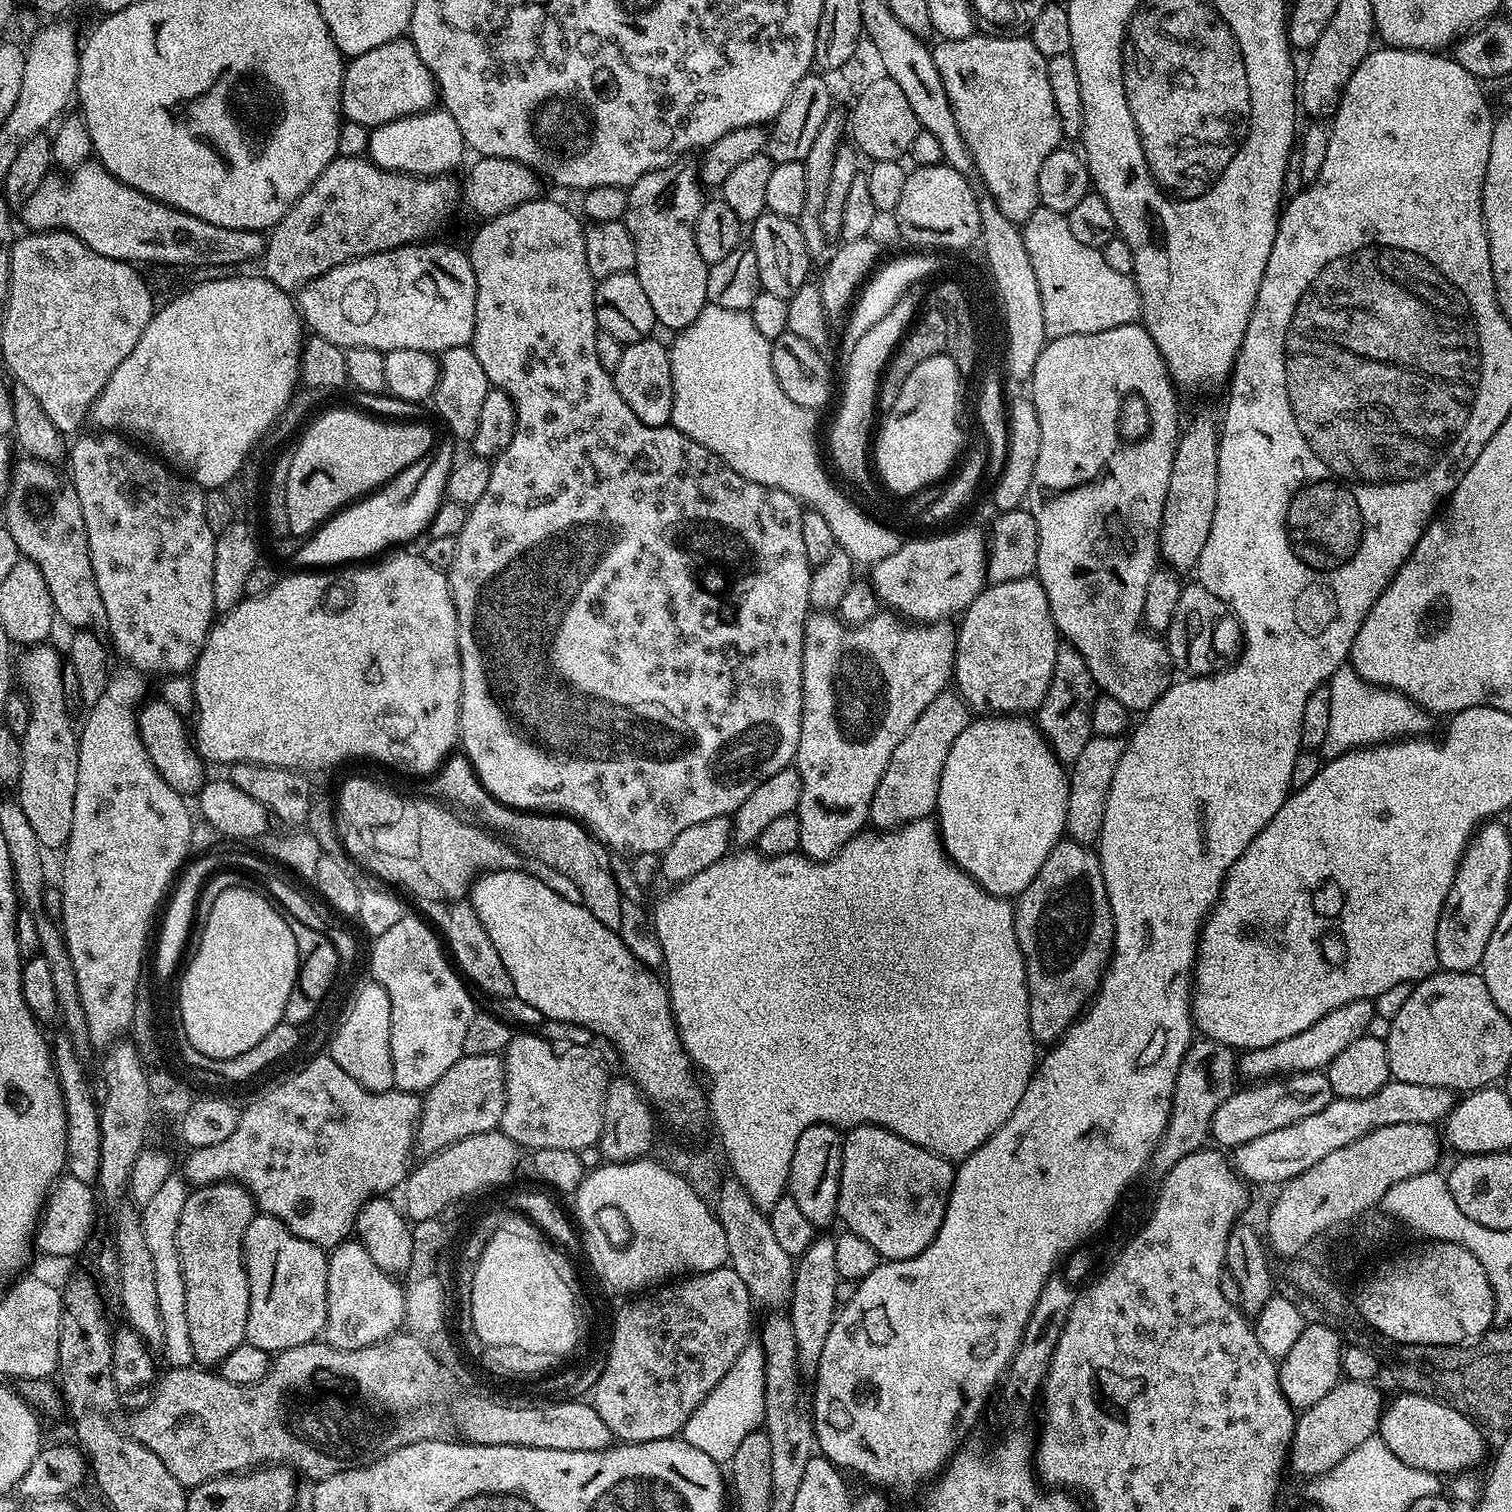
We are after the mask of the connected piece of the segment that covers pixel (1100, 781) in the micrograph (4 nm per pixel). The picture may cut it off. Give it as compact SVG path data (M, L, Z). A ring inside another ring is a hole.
M1093 736L1082 746L1082 754L1070 765L1068 772L1068 805L1066 806L1066 836L1079 844L1095 845L1100 839L1102 818L1106 818L1106 798L1114 782L1114 770L1124 753L1125 741L1118 736Z

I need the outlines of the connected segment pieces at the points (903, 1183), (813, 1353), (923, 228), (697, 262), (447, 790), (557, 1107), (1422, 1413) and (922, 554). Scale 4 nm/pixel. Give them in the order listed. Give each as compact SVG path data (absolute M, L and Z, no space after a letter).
M873 1124L847 1129L842 1143L844 1149L836 1207L839 1223L844 1223L847 1231L858 1234L858 1238L866 1238L866 1242L870 1242L883 1259L909 1260L916 1257L926 1246L930 1246L944 1221L952 1189L953 1161L943 1160L938 1154L922 1146L914 1146L914 1142L906 1142L906 1138Z
M826 1234L815 1237L795 1261L796 1273L792 1283L790 1307L786 1312L794 1330L794 1342L798 1346L800 1370L804 1374L815 1373L822 1358L822 1346L826 1346L826 1334L830 1334L830 1326L836 1320L838 1311L836 1291L842 1287L838 1266L834 1266L834 1238L824 1235Z
M943 162L913 167L894 213L901 234L924 250L931 244L960 244L964 250L971 249L980 234L980 211L977 193L972 193L968 184L971 184L969 177L958 174L958 170Z
M676 167L659 168L638 178L638 182L627 189L628 205L622 221L632 235L636 251L634 271L638 282L642 282L642 290L646 290L646 298L650 298L650 306L654 306L657 325L661 329L664 327L671 330L689 328L700 316L700 311L708 303L706 278L710 267L702 254L698 254L698 242L694 242L694 226L706 199L705 189L697 179L695 167Z
M463 754L449 756L440 765L432 782L433 797L439 798L445 805L473 812L477 816L475 819L485 829L511 842L524 853L525 857L537 856L546 867L557 868L555 870L557 873L570 877L579 899L590 910L590 914L594 914L594 918L598 918L602 926L618 928L621 917L619 910L621 894L620 887L616 885L613 861L608 861L609 849L597 840L583 823L564 814L541 814L536 810L509 808L507 804L494 799L488 793L484 783L476 777L474 766Z
M513 1035L512 1041L508 1043L508 1047L502 1053L504 1061L504 1093L506 1094L506 1102L502 1110L502 1118L500 1119L499 1131L505 1132L514 1143L520 1145L524 1150L535 1150L538 1148L555 1148L557 1150L574 1150L583 1153L584 1148L588 1148L597 1143L600 1139L600 1132L604 1129L604 1099L606 1098L606 1090L610 1079L609 1073L604 1073L604 1068L596 1060L591 1060L588 1056L559 1056L546 1041L540 1036L520 1036Z
M1404 1392L1398 1395L1390 1400L1380 1415L1378 1436L1391 1453L1407 1466L1437 1474L1464 1474L1483 1458L1485 1433L1467 1416L1418 1393Z
M964 528L929 540L905 539L890 558L882 558L871 572L870 583L877 597L885 605L888 603L893 613L912 622L940 622L963 613L986 587L986 536L976 528Z

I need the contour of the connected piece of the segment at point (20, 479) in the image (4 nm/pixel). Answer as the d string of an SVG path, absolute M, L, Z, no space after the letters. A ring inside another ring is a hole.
M20 458L15 461L12 470L12 481L8 484L8 498L3 501L3 523L14 534L14 542L18 542L18 550L23 559L34 562L38 570L42 570L42 578L46 578L46 586L50 586L50 598L56 608L56 615L72 627L72 630L96 630L105 623L102 594L98 594L98 582L94 578L94 570L90 562L86 522L82 518L82 510L78 502L78 494L74 490L71 479L66 478L55 464L47 460Z

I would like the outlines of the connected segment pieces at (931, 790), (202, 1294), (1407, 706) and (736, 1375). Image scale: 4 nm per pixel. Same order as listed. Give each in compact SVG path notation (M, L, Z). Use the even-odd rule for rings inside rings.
M952 690L938 693L934 702L930 702L926 710L918 714L918 718L912 721L910 730L902 738L902 742L894 746L894 754L890 754L886 774L880 776L878 790L872 792L867 819L873 829L901 828L903 824L929 819L935 813L942 766L946 766L950 746L954 746L958 734L966 730L969 722L968 705Z
M221 1182L219 1184L201 1184L193 1187L187 1193L185 1206L181 1210L181 1217L178 1219L177 1226L177 1248L178 1258L181 1259L182 1278L186 1282L186 1322L190 1326L190 1346L194 1346L194 1361L200 1366L216 1366L220 1361L230 1354L238 1345L245 1343L246 1318L250 1308L250 1286L248 1285L248 1275L244 1269L244 1231L246 1226L250 1226L253 1216L257 1215L258 1209L256 1201L252 1199L241 1184L235 1182Z
M1351 666L1339 668L1326 687L1330 690L1330 726L1323 751L1329 757L1341 756L1351 748L1366 748L1401 738L1420 738L1433 717L1419 704L1400 692L1368 684Z
M749 1342L736 1355L733 1365L710 1390L708 1397L690 1414L682 1429L682 1438L690 1446L702 1450L702 1454L710 1454L710 1458L717 1464L727 1465L741 1445L742 1438L763 1425L765 1398L764 1349L759 1343Z

